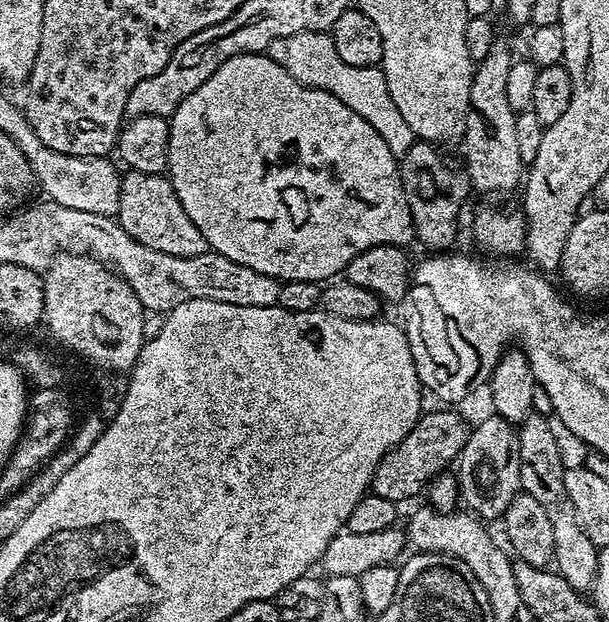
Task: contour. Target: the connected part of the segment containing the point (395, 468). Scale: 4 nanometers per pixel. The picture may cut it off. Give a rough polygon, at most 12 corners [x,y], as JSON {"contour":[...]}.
{"contour":[[422,417],[380,460],[370,490],[403,504],[457,459],[471,427]]}

